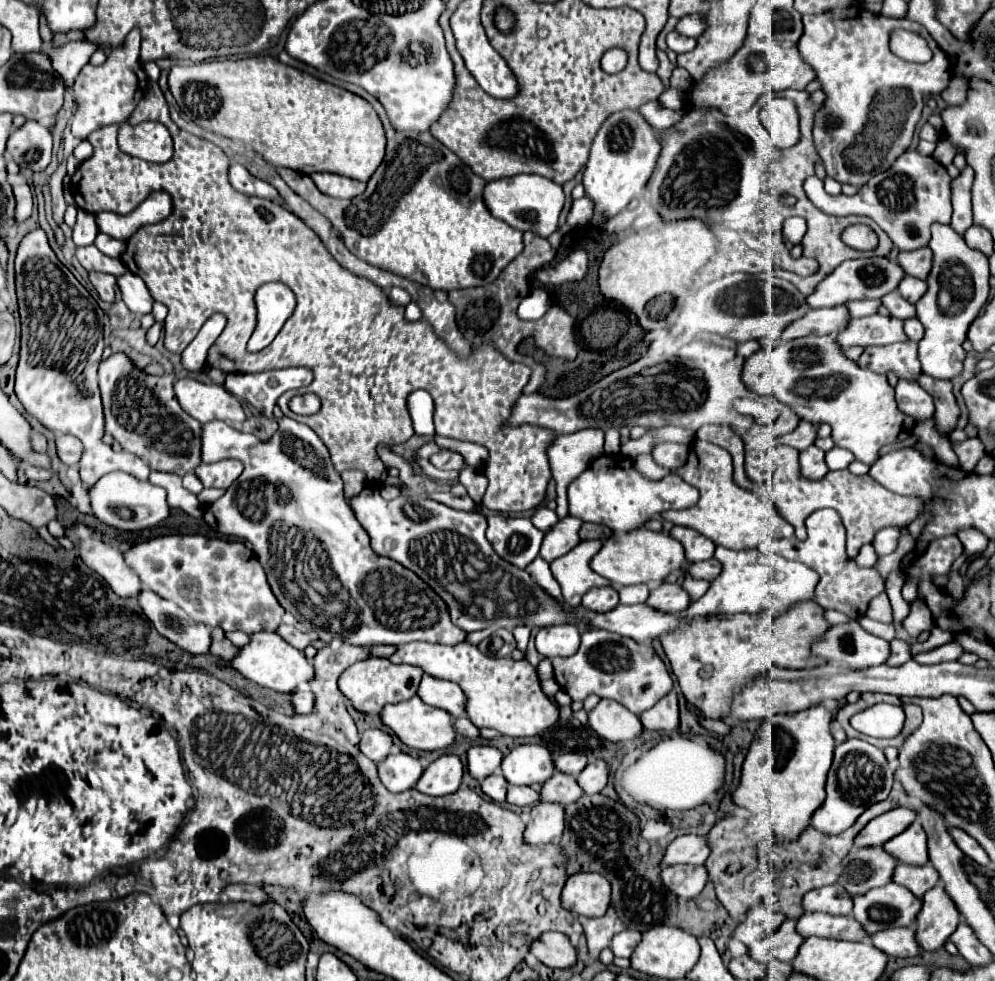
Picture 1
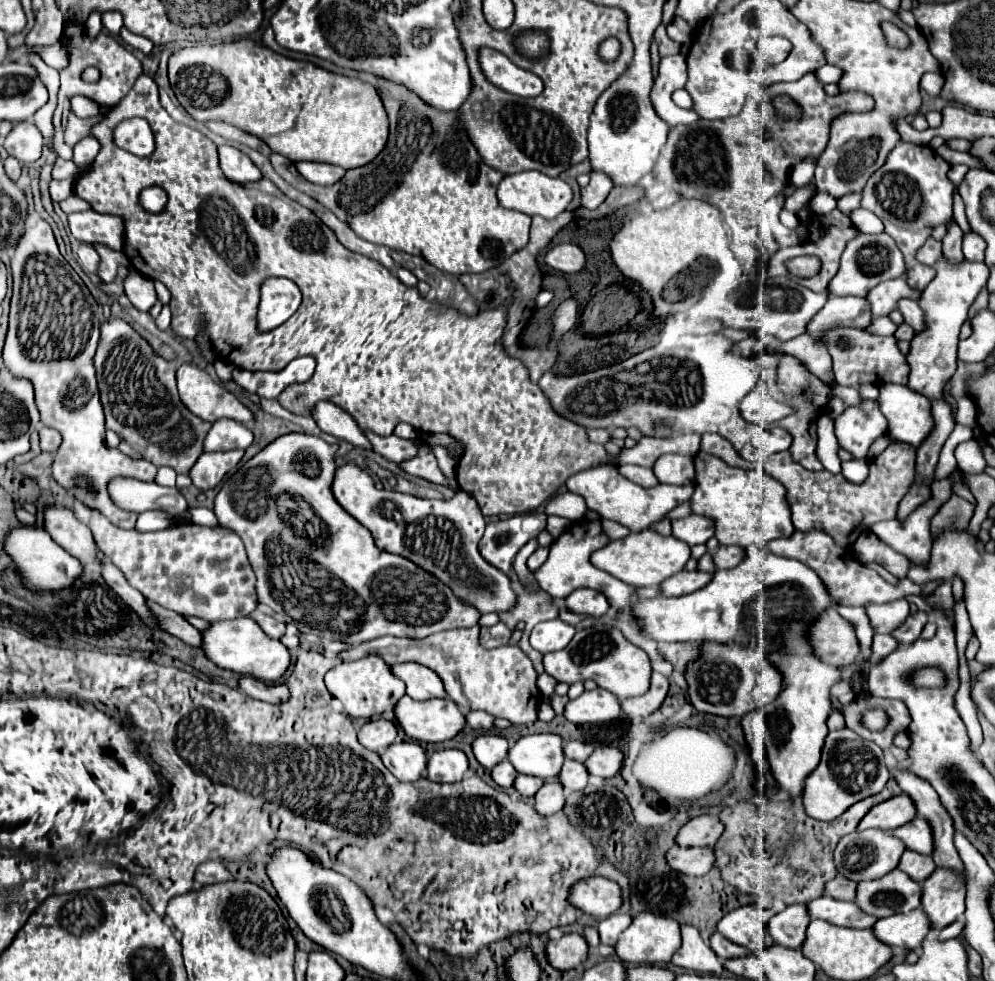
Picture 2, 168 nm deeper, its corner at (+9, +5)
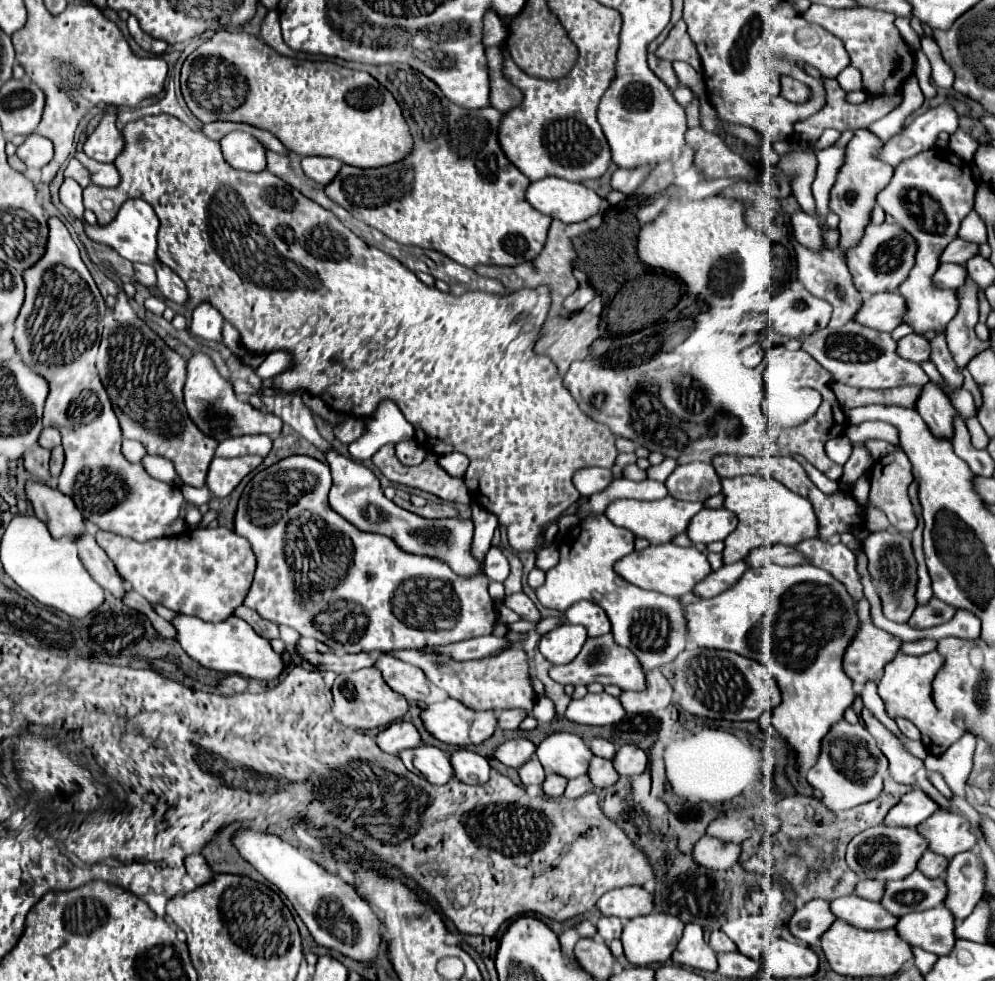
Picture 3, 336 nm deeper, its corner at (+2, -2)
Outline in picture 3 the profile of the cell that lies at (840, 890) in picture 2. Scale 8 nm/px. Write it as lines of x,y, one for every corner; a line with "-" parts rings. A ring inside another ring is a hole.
859,881
853,895
859,895
869,901
879,901
883,893
883,885
885,885
883,881

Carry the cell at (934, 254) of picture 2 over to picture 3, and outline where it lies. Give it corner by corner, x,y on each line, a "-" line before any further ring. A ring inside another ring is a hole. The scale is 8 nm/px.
953,239
945,247
945,251
941,253
939,261
941,263
961,263
963,265
969,257
973,257
977,253
979,253
979,249
977,249
975,243
967,243
967,241
961,241
961,239

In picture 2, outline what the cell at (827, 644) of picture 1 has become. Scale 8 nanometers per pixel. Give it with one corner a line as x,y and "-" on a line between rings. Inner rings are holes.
874,634
874,642
872,642
872,652
878,656
886,656
890,652
894,652
898,648
898,640
892,634

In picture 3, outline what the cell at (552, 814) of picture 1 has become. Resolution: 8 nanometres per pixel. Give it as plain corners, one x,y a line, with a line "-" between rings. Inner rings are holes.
581,775
581,777
569,779
569,783
567,783
567,787
565,787
565,793
563,793
563,797
565,797
565,799
575,799
575,797
581,797
581,795
585,795
589,789
591,789
591,785
589,785
589,779
587,779
585,775

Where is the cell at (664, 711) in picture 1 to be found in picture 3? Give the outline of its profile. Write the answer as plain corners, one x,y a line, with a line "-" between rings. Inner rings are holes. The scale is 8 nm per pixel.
653,669
647,673
645,691
621,693
621,703
627,713
649,713
649,711
665,709
671,701
673,701
673,685
661,675
659,669

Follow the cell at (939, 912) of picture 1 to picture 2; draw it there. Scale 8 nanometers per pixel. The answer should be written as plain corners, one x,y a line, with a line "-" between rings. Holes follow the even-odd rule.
936,868
934,874
924,882
922,908
930,916
932,928
944,928
964,914
966,878
954,874
954,870

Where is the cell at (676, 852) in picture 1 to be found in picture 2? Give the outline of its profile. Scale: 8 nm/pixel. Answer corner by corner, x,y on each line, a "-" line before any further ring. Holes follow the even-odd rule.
696,816
676,836
676,844
680,846
714,846
722,836
722,822
716,816

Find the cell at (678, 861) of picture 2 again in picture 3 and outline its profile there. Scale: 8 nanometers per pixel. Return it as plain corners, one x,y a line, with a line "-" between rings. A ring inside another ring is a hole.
701,837
693,847
693,861
701,867
723,871
737,863
739,845
735,843
721,843
713,837

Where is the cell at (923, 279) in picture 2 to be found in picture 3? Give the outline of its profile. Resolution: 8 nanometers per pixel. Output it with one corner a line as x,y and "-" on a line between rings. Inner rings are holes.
941,263
937,273
933,275
933,285
941,289
955,289
963,285
967,275
967,269
963,265
953,265
953,263

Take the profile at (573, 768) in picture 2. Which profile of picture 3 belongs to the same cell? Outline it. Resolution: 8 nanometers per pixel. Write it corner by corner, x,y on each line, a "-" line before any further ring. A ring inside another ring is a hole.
593,757
589,761
587,775
589,775
589,781
591,781
593,789
605,789
605,787
613,785
619,779
619,775
613,769
611,761
609,759
601,759
601,757

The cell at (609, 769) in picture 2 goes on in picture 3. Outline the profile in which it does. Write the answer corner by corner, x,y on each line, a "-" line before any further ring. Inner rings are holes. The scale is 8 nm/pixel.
623,745
613,757
613,767
621,777
633,777
647,769
647,753
635,745

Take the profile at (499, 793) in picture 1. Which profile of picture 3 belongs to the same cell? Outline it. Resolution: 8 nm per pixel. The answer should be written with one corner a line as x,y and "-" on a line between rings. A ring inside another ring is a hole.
533,757
523,767
519,767
519,779
523,785
533,785
533,783
541,785
541,781
545,779
545,771
541,769
539,761

